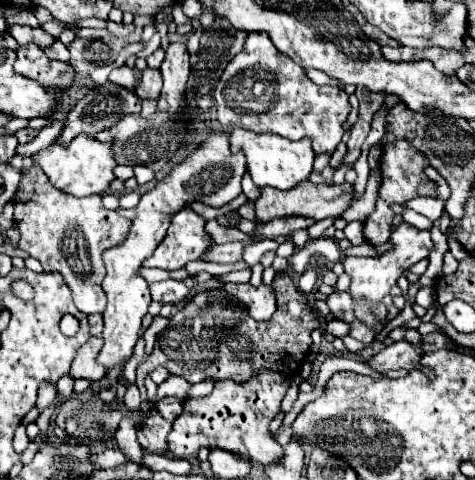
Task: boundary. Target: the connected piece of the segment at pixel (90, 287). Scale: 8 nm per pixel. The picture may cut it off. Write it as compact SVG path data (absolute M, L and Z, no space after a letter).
M40 165L24 169L16 197L14 197L14 223L20 231L18 247L30 257L38 259L44 271L60 271L72 289L76 307L86 313L104 313L106 295L100 287L104 279L104 261L102 253L108 247L124 241L130 229L130 221L116 211L110 211L102 205L100 195L92 197L72 197L56 189Z

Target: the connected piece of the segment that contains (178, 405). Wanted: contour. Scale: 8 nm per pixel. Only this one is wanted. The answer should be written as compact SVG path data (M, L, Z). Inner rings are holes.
M166 397L158 403L158 411L160 415L166 419L166 421L174 421L178 415L180 415L180 409L182 409L184 401L182 399L176 399L176 397Z

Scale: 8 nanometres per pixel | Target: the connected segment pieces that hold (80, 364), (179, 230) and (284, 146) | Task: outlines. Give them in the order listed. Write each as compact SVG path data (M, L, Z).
M90 339L90 341L94 341L96 345L92 345L92 343L82 345L72 367L70 367L70 375L74 379L84 378L98 381L107 373L107 369L97 362L97 356L100 352L100 339Z
M182 209L174 215L172 225L156 251L144 261L144 267L158 267L164 271L182 269L186 263L200 259L200 255L212 245L206 233L206 219L192 209Z
M236 127L230 135L230 147L232 147L232 153L238 153L238 151L246 153L248 173L252 175L258 187L292 189L292 185L298 185L300 181L308 181L314 169L316 153L312 151L308 137L300 141L288 141L286 137L280 137L278 133L252 133L252 131Z

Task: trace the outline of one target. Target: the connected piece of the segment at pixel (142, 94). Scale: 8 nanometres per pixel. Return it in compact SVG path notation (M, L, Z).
M146 69L142 71L142 83L136 87L136 93L140 99L158 99L162 89L162 77L160 77L160 69Z

